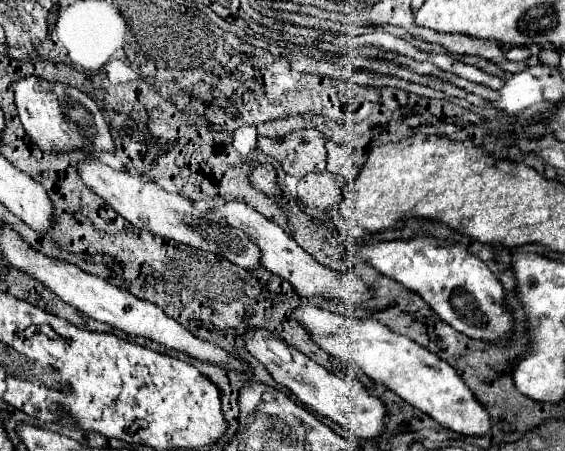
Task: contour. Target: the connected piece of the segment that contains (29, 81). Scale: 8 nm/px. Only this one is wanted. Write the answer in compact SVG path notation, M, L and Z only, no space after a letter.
M26 76L12 82L10 90L14 94L14 104L24 130L34 138L34 142L42 150L84 148L92 156L96 156L98 152L114 150L108 124L104 122L96 102L84 92L80 92L78 88L72 88L70 84L62 84L62 82L48 82L38 76Z

